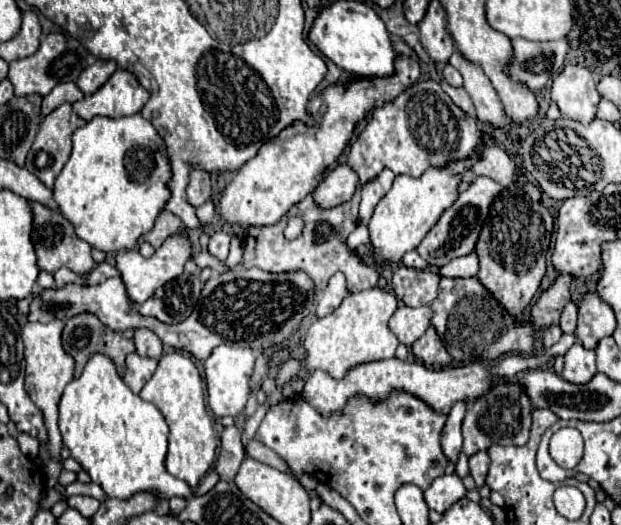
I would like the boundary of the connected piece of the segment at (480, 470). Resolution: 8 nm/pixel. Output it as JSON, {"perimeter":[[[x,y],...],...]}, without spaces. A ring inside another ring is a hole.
{"perimeter":[[[479,451],[473,457],[469,457],[469,467],[471,467],[471,477],[477,483],[477,489],[481,489],[485,483],[485,477],[487,477],[487,469],[489,469],[487,451]]]}

